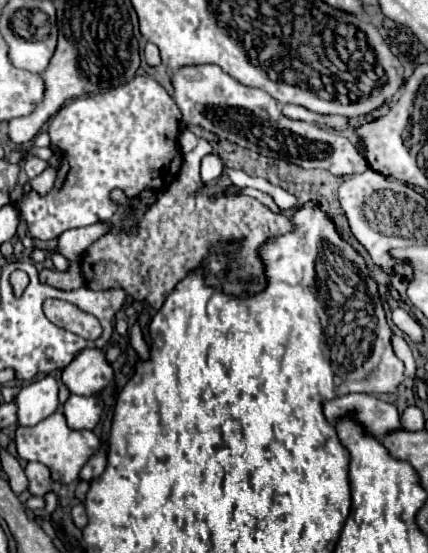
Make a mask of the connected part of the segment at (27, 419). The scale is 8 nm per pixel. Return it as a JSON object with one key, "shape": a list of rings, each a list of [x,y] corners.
{"shape":[[[44,376],[20,390],[16,396],[18,424],[36,426],[40,420],[48,418],[58,408],[58,384],[52,376]]]}

